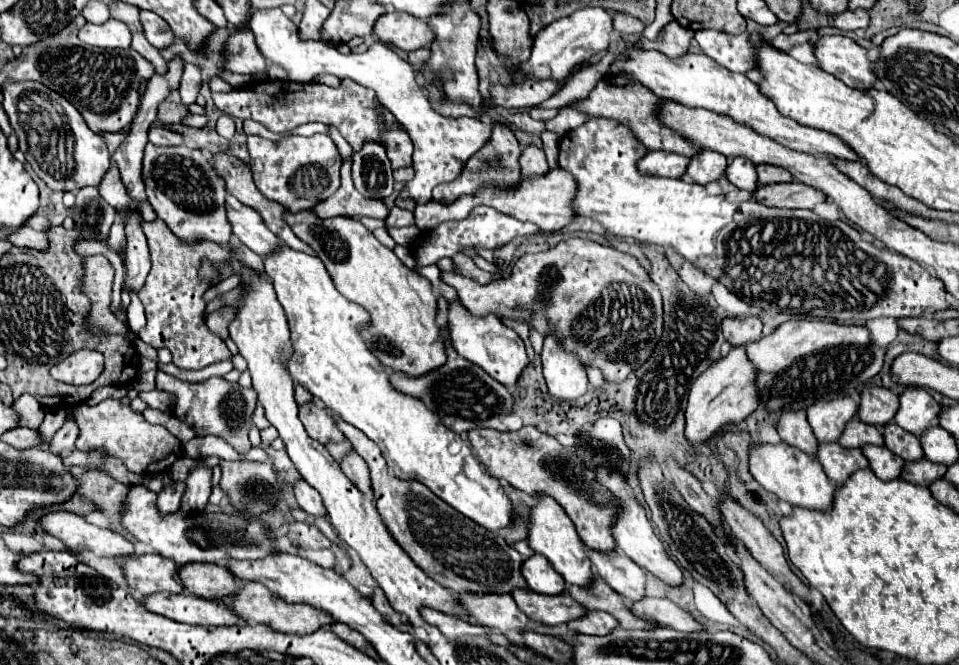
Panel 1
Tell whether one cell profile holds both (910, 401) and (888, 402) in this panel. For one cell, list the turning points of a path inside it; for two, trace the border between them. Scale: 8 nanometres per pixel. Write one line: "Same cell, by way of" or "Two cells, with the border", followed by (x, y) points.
Two cells, with the border (894, 421), (895, 415), (897, 414), (897, 411), (900, 407), (899, 392)

